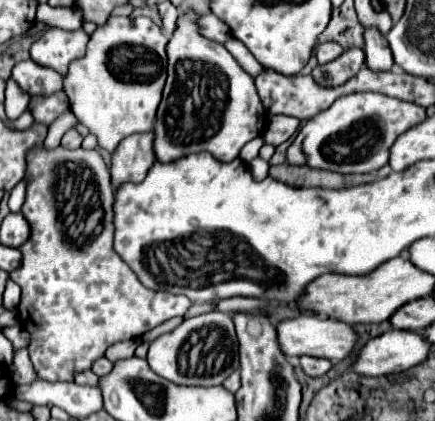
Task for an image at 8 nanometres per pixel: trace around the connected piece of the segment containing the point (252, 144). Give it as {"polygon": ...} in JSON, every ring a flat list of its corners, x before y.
{"polygon":[[256,137,256,139,248,141,248,143,242,147,242,151,240,151,240,159,242,159,244,163,250,163,250,161,258,155,258,151,260,151,262,145,264,145,262,137]]}

